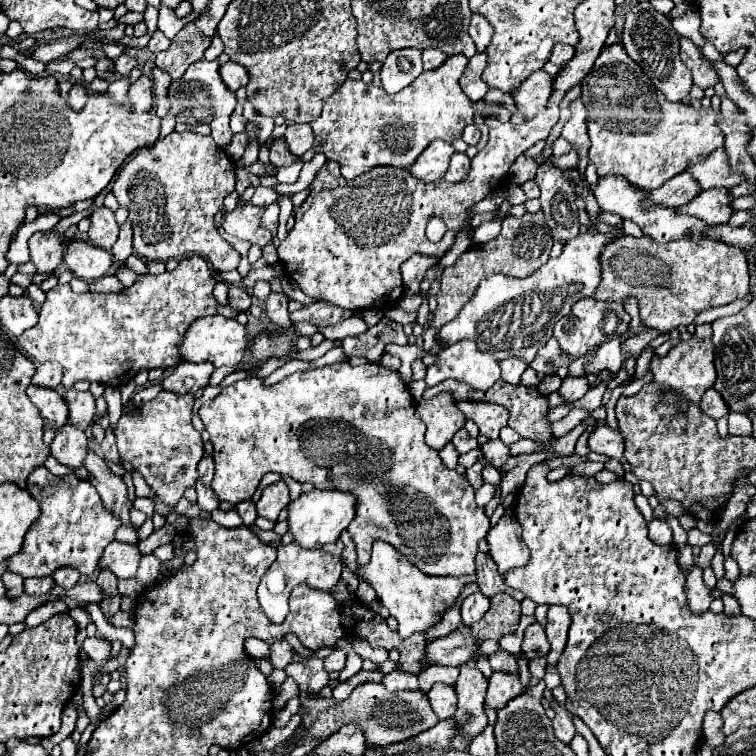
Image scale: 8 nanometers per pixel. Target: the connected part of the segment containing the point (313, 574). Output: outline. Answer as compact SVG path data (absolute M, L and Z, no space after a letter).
M282 545L278 547L278 559L270 565L270 569L264 573L260 587L258 587L258 601L262 609L270 615L274 623L282 623L286 617L286 601L290 591L296 585L308 585L312 589L330 591L342 573L342 561L340 557L334 557L330 553L324 553L322 549L302 549L298 545Z

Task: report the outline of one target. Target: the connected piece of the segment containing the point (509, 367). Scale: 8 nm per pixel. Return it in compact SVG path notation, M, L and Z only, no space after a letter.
M508 357L508 359L500 361L500 369L502 369L502 379L506 383L518 385L520 383L520 375L524 373L526 365L522 365L522 361L518 361L516 357Z

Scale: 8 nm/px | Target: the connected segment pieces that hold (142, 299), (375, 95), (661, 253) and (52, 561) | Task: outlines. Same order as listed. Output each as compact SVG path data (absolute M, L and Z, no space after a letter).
M186 257L174 271L160 275L138 275L132 287L122 293L84 293L76 295L70 285L56 285L46 293L40 309L40 321L18 337L22 351L38 361L58 361L64 367L62 385L70 389L76 381L98 381L110 387L122 387L132 381L140 369L172 369L178 365L176 343L190 321L202 315L238 315L230 305L218 305L212 289L216 279L208 263L198 257Z
M462 53L452 55L446 59L444 65L434 71L424 71L396 95L388 95L382 87L374 87L372 83L366 85L364 81L346 79L344 85L330 99L324 101L322 115L312 121L314 151L324 153L326 159L338 161L342 175L346 179L354 179L356 175L364 173L366 169L372 169L374 165L394 165L406 169L434 139L444 139L452 143L462 135L462 129L474 119L474 105L458 85L458 79L464 73L466 65L468 59Z
M622 235L604 245L600 253L600 267L602 281L598 283L598 289L594 291L592 297L596 301L616 301L616 303L624 303L628 297L634 297L638 301L642 323L648 329L658 329L660 333L670 333L680 325L690 325L696 319L696 315L704 309L722 307L736 299L744 299L748 295L750 285L748 261L744 251L708 237L700 237L700 241L694 241L692 237L680 237L678 241L668 241L660 245L648 235L642 237Z
M40 465L40 467L36 467L28 475L26 489L40 503L40 517L26 531L22 549L18 553L14 553L6 561L8 571L12 571L16 575L22 575L22 577L48 577L48 575L52 575L60 567L74 567L74 569L80 571L80 575L90 577L96 571L98 563L100 563L100 557L104 553L104 547L110 541L114 541L114 531L120 525L120 521L102 505L96 489L88 481L78 479L74 473L70 473L66 477L56 477L44 465Z

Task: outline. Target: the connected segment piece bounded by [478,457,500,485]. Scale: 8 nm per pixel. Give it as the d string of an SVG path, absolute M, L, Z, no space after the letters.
M478 457L478 463L484 465L482 469L482 477L486 483L492 483L492 485L498 485L500 483L500 477L498 477L498 471L494 469L494 465L488 465L488 461L484 457Z

